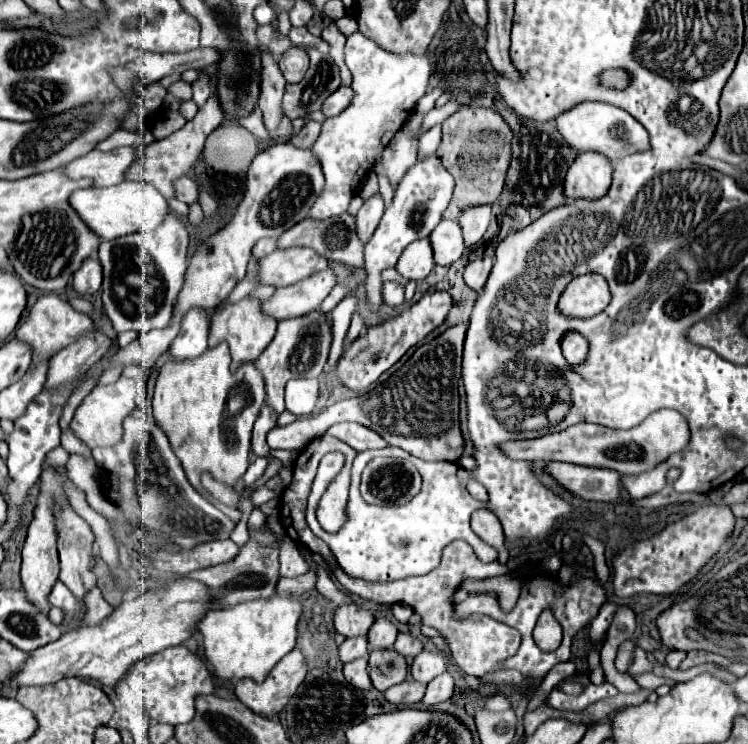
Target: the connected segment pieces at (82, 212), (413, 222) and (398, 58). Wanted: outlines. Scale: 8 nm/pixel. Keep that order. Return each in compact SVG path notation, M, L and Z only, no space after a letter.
M123 180L121 184L107 188L93 188L93 186L83 188L73 192L69 200L73 208L77 208L77 214L85 218L85 224L89 224L89 228L93 228L93 232L101 236L101 240L115 240L117 236L157 228L171 212L167 200L153 184L135 182L135 180Z
M437 152L417 160L407 174L401 178L401 182L395 186L395 196L391 206L385 210L377 230L373 232L371 240L365 246L365 264L367 264L367 294L371 300L371 310L377 312L381 302L381 276L379 272L385 268L391 268L397 264L401 252L419 238L429 236L435 226L441 222L445 208L449 206L449 200L453 196L453 176L445 170L441 158Z
M355 32L355 34L351 34L347 38L345 64L353 74L351 88L355 92L355 98L351 100L351 104L349 104L349 108L345 112L341 112L339 116L327 118L323 122L321 136L313 144L313 152L317 152L317 156L321 158L323 174L325 174L325 192L321 194L321 198L317 200L317 204L309 212L309 218L317 218L317 220L339 216L341 212L345 212L349 208L351 198L357 194L359 182L365 178L365 174L373 166L375 154L381 152L385 148L385 144L389 144L389 140L393 138L397 128L401 128L401 124L407 120L407 116L411 116L415 104L425 96L429 76L433 72L429 52L423 52L423 54L415 54L415 52L395 54L395 52L389 52L389 50L381 48L375 40L363 36L361 32Z

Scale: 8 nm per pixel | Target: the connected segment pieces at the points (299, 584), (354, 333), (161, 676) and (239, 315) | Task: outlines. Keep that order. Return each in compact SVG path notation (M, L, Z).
M301 550L301 554L303 554L303 558L307 560L307 564L309 564L309 572L307 574L303 574L303 576L297 576L297 578L281 578L279 580L279 584L277 584L277 590L285 590L285 592L293 592L293 594L301 594L301 592L305 592L305 590L311 590L313 586L315 586L315 572L313 572L313 560L309 558L309 554L305 554L303 550Z
M355 314L355 316L351 320L350 327L348 330L347 346L353 340L355 340L355 338L359 337L360 334L365 333L365 331L366 331L366 327L363 319L358 314Z
M173 646L153 656L147 656L137 668L131 668L129 674L135 670L145 680L145 702L149 716L159 724L187 724L195 718L195 699L201 694L214 692L213 679L205 664L185 646Z
M245 296L239 302L223 302L219 304L211 314L211 332L209 332L209 346L217 346L219 342L229 342L231 358L233 358L233 370L241 362L255 362L255 358L267 348L267 344L273 340L277 330L277 320L263 312L261 308L263 300Z

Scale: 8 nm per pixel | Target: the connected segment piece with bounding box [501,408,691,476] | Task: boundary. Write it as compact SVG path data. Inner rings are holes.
M657 410L649 414L639 426L631 430L609 430L599 424L575 424L569 426L563 432L557 434L547 434L543 438L535 440L519 440L519 442L509 442L501 444L501 450L509 458L517 460L559 460L559 462L571 462L571 464L583 464L583 466L601 466L601 468L611 468L617 470L619 474L641 474L657 468L661 462L665 462L671 454L681 452L691 440L691 430L677 410Z

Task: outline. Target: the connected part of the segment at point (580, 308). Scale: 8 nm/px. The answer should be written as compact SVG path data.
M599 274L575 278L561 294L559 310L569 316L595 316L611 302L609 284Z

